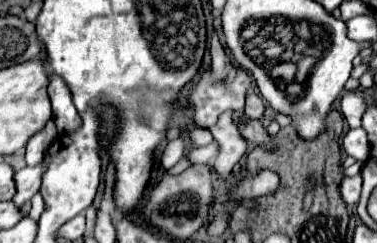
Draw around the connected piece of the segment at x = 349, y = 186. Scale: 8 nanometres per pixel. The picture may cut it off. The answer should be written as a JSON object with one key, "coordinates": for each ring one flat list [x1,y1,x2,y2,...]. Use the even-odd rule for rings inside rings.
{"coordinates":[[361,175,355,177,345,177,341,181,341,195,347,205,357,205,359,195,361,195]]}

